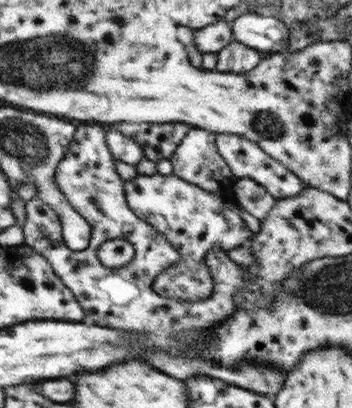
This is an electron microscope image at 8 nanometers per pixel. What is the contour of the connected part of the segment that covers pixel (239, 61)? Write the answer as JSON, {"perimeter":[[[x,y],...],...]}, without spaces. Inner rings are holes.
{"perimeter":[[[233,41],[219,55],[217,70],[225,73],[247,73],[254,71],[265,57],[264,52],[247,46],[239,41]]]}

